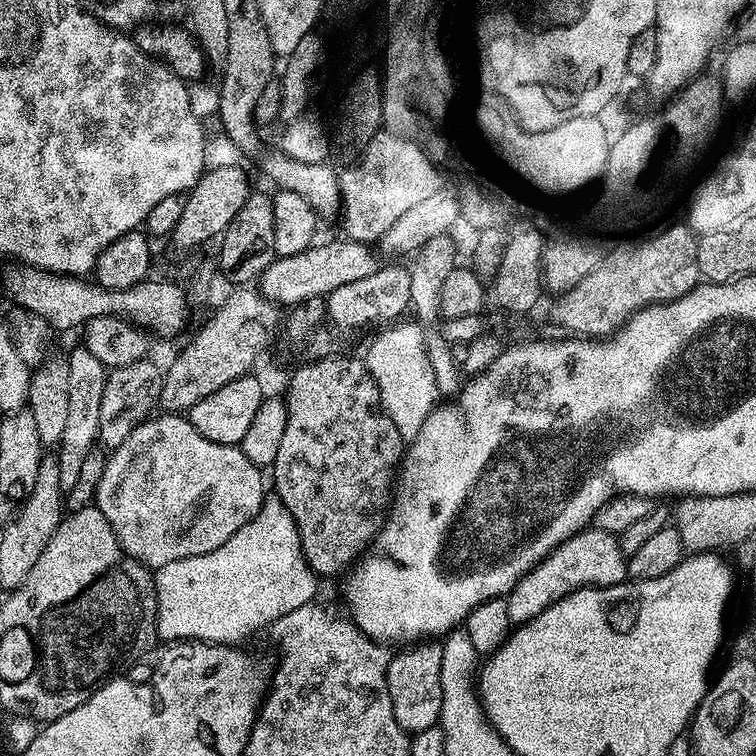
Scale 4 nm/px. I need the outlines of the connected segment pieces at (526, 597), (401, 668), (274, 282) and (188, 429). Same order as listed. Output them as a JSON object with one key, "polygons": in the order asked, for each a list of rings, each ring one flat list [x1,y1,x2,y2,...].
{"polygons":[[[585,530,576,533,553,550,542,563,515,584,506,599,513,625,523,626,556,605,565,596,580,588,610,588,626,580,626,557,620,550,620,541,613,533]],[[416,642,388,661,388,689,394,718,403,732,415,734,437,727,442,714,441,667,443,650,436,642]],[[356,244,350,248,319,248,313,246,307,248,302,254,293,256,281,256,272,261,272,264,258,278,258,292,265,300,277,306,302,305,305,301,316,297,327,298,334,290,338,290,343,284,353,284,356,280,362,280,371,276,374,271,372,256,367,247]],[[180,414,161,417,160,433,145,446,144,452,137,454,136,461,120,480,120,489,109,496,101,495,98,500,98,507,106,514,125,557,152,570,188,556,202,556,218,550,255,518,266,495,261,471,239,450,225,451,228,453,216,460,218,445,200,436,187,418]]]}

